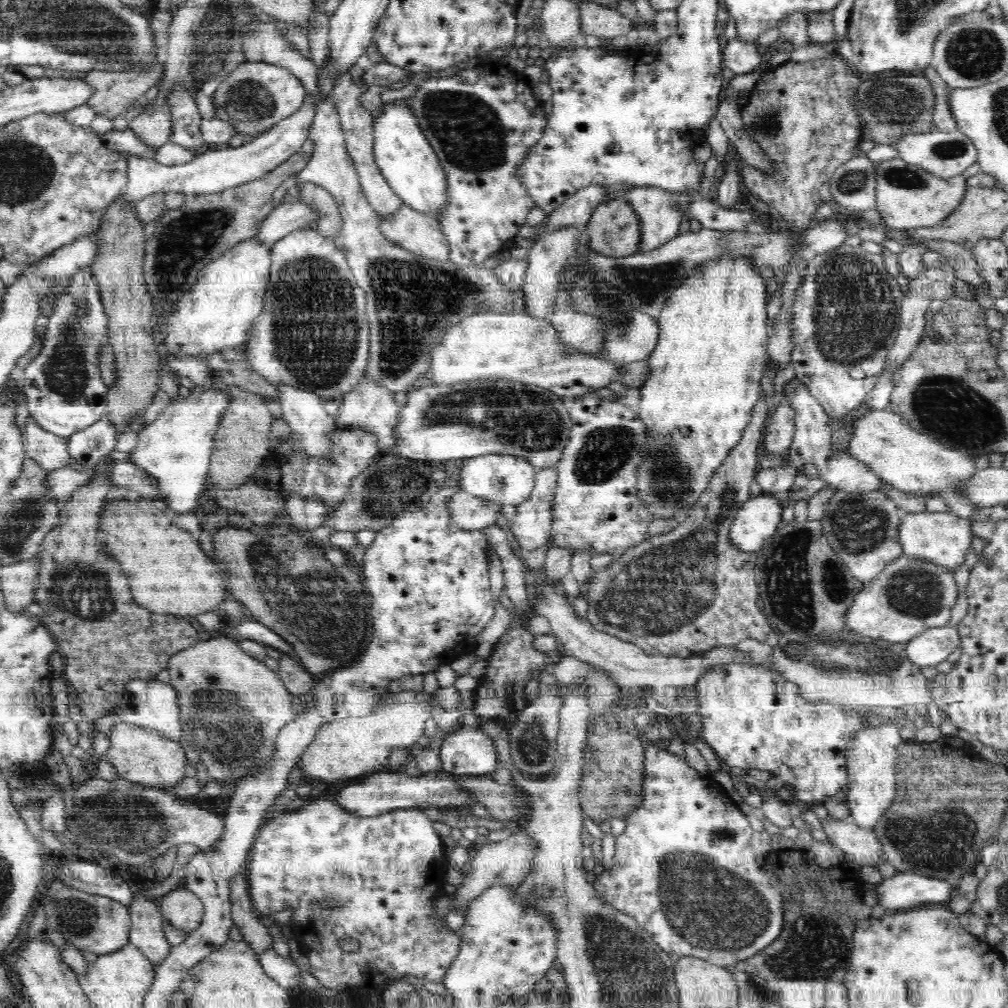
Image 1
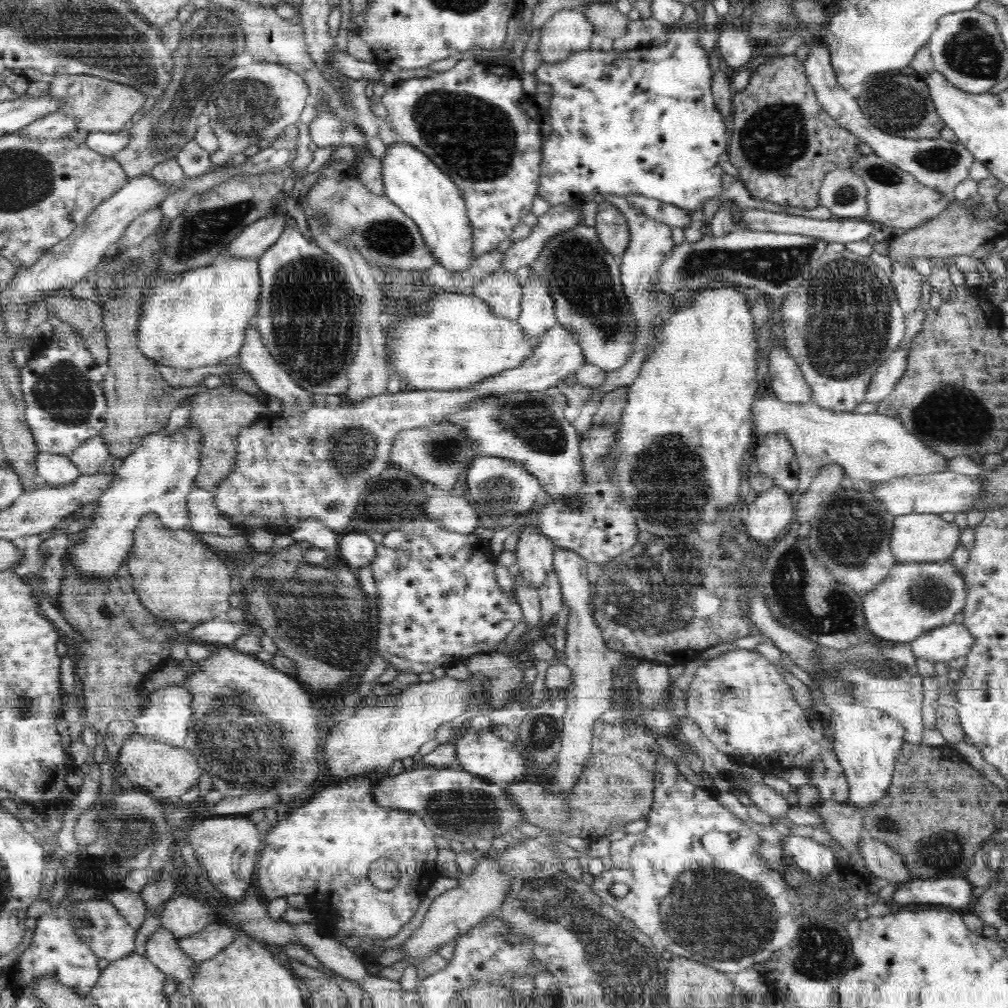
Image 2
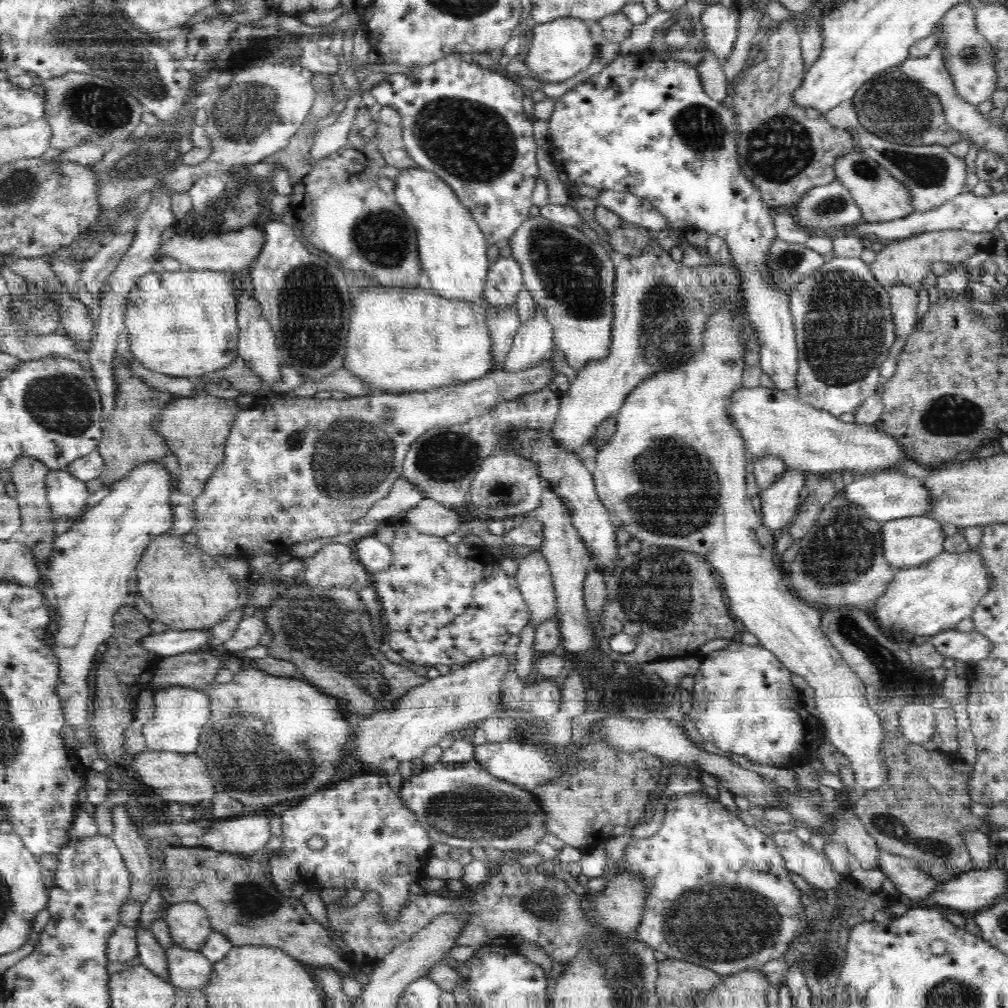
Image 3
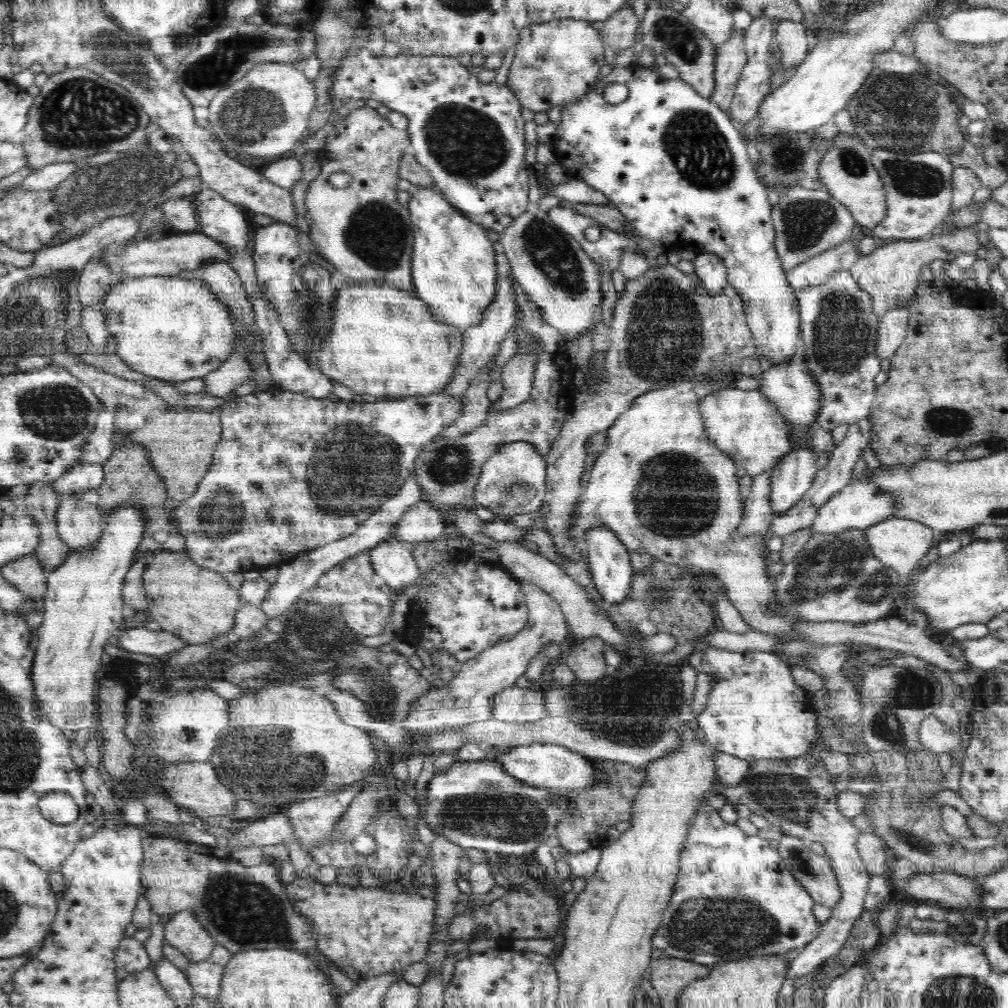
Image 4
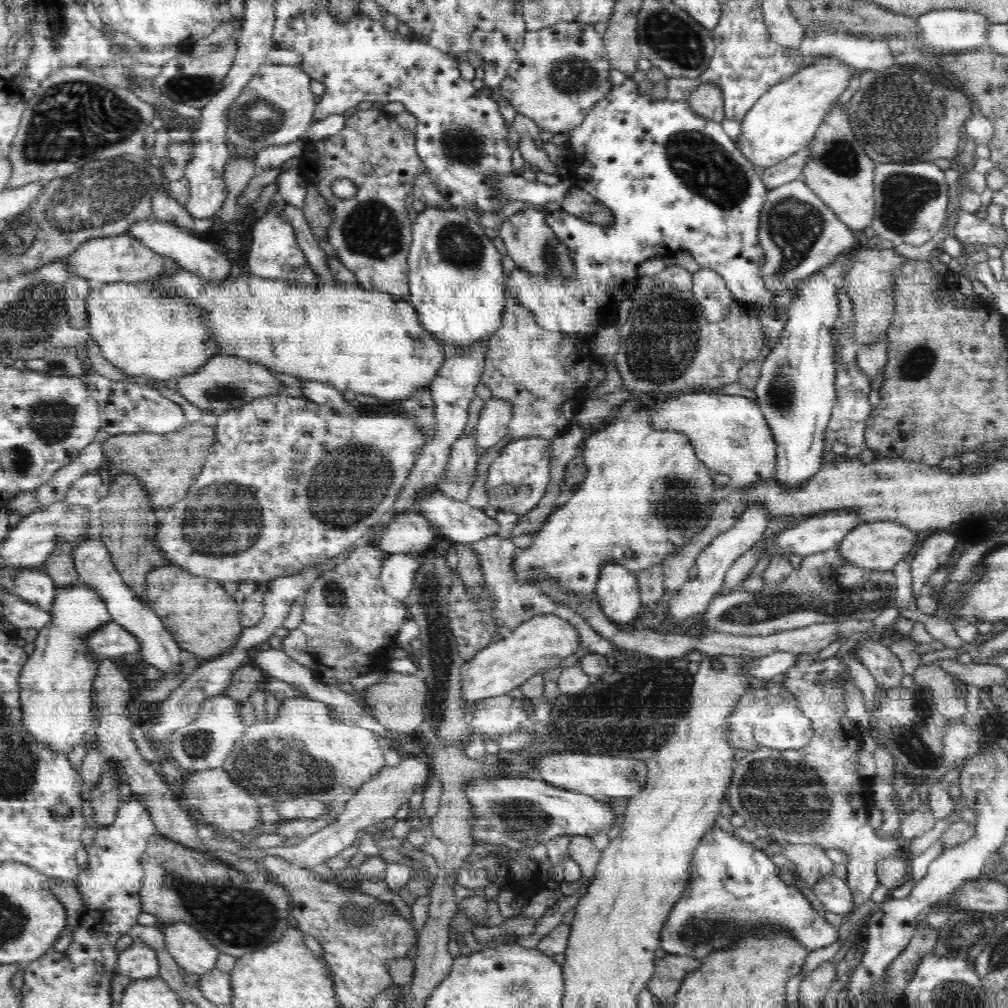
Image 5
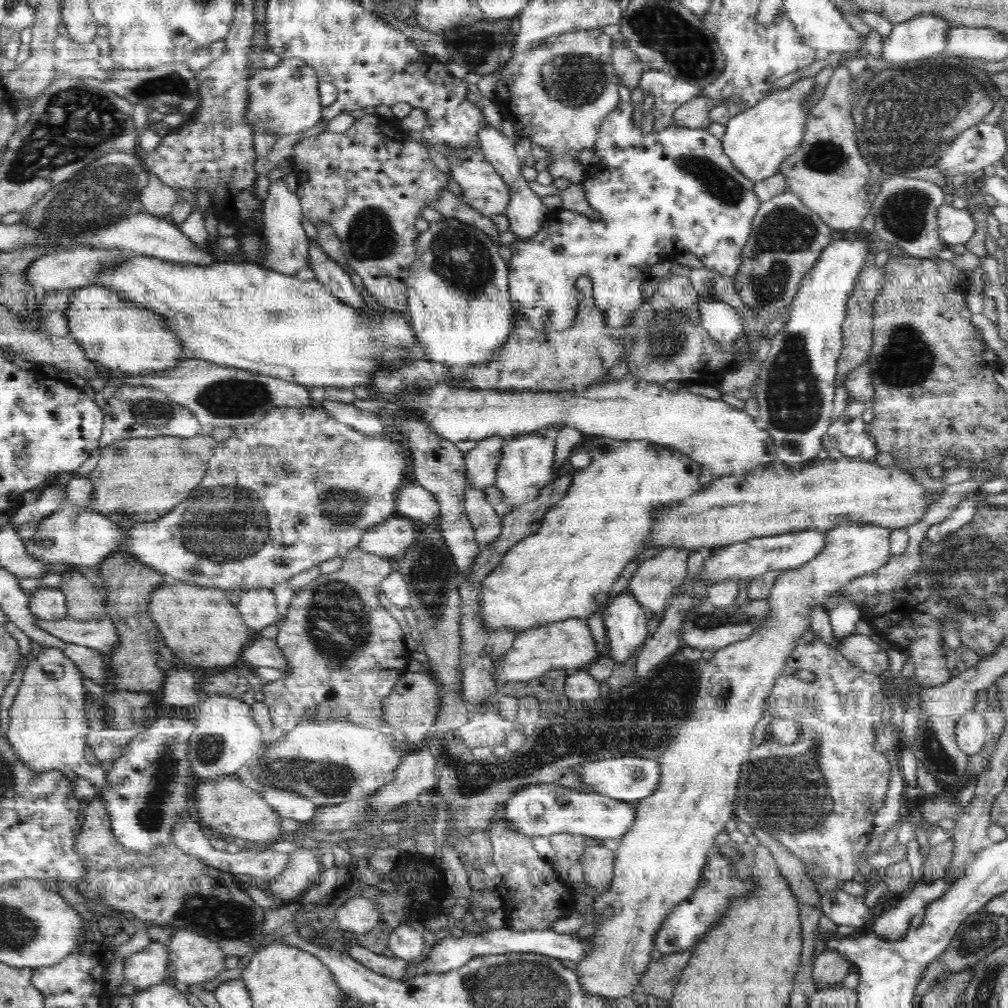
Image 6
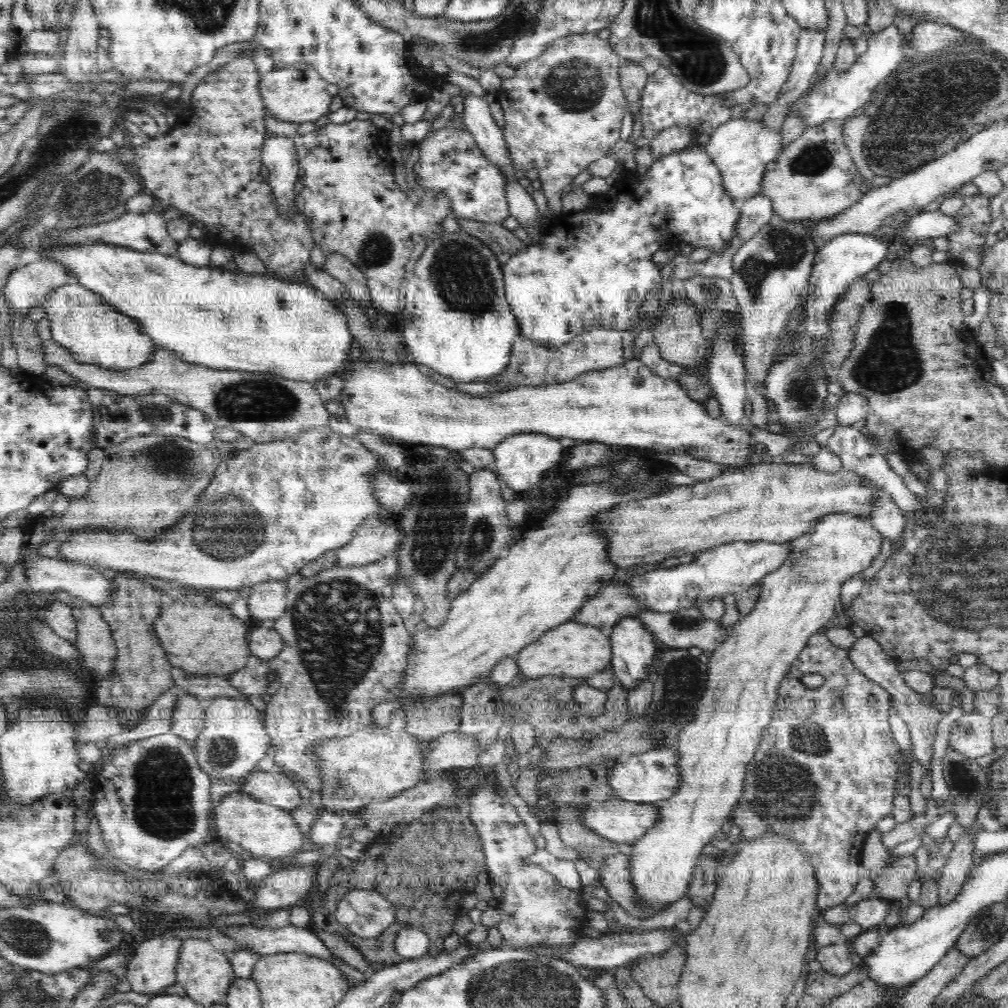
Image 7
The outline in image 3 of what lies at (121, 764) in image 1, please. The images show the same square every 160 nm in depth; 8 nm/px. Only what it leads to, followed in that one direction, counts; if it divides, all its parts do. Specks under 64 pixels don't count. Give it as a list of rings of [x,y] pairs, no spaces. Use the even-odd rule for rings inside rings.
[[[147,750],[138,753],[128,766],[139,774],[139,779],[152,788],[164,801],[185,803],[194,807],[202,800],[211,802],[216,794],[215,782],[212,780],[203,760],[196,754],[181,754],[164,750]]]

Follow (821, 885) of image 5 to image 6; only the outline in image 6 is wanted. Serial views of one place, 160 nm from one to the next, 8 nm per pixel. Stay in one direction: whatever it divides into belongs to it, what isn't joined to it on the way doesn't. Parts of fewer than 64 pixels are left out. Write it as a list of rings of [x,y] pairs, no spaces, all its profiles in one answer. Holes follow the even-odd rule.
[[[842,888],[830,890],[821,895],[821,911],[834,924],[860,927],[879,912],[877,907],[870,908],[864,901],[864,897],[845,893]]]

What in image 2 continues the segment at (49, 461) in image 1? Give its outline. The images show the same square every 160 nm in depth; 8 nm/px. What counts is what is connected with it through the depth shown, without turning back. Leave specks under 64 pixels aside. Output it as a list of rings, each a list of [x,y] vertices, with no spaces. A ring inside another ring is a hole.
[[[39,450],[36,454],[36,468],[39,483],[50,486],[72,484],[81,475],[69,456],[48,454]]]

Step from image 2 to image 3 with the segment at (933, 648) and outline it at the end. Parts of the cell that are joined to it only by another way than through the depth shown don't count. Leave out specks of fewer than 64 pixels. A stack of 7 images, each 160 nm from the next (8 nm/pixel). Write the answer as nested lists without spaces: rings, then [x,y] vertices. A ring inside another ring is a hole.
[[[955,629],[932,636],[930,642],[945,658],[953,658],[970,665],[987,660],[993,650],[992,642],[986,636],[978,632],[960,633]]]

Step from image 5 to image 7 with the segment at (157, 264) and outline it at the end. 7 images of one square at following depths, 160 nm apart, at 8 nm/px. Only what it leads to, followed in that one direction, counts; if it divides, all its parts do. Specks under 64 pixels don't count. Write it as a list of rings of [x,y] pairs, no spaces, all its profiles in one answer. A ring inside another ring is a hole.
[[[35,261],[10,273],[4,289],[6,306],[15,312],[43,306],[52,289],[73,281],[59,262]]]

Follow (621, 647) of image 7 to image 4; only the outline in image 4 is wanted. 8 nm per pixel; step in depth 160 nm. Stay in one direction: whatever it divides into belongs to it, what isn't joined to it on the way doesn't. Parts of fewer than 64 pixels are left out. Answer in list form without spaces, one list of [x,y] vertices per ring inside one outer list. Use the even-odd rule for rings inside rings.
[[[596,526],[596,528],[588,528],[588,532],[584,534],[583,542],[588,547],[586,553],[589,564],[589,571],[593,578],[596,590],[600,593],[600,597],[610,606],[618,605],[625,602],[631,590],[634,588],[635,570],[633,569],[628,556],[627,548],[620,542],[620,539],[605,526]]]

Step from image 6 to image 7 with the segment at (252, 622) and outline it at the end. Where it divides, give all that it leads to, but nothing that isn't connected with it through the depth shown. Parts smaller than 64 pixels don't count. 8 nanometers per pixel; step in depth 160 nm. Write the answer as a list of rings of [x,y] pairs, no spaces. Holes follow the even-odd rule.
[[[271,580],[252,586],[246,599],[251,618],[274,621],[286,611],[286,580]]]

